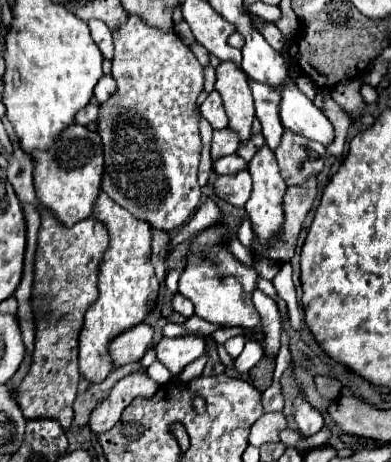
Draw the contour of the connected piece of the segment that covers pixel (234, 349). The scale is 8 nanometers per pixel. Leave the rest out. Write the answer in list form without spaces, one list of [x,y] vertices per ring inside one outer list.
[[[237,335],[237,337],[231,337],[231,339],[225,341],[225,349],[227,349],[227,353],[229,353],[231,357],[239,357],[239,353],[241,353],[243,347],[245,347],[245,343],[247,343],[247,339],[241,337],[241,335]]]

